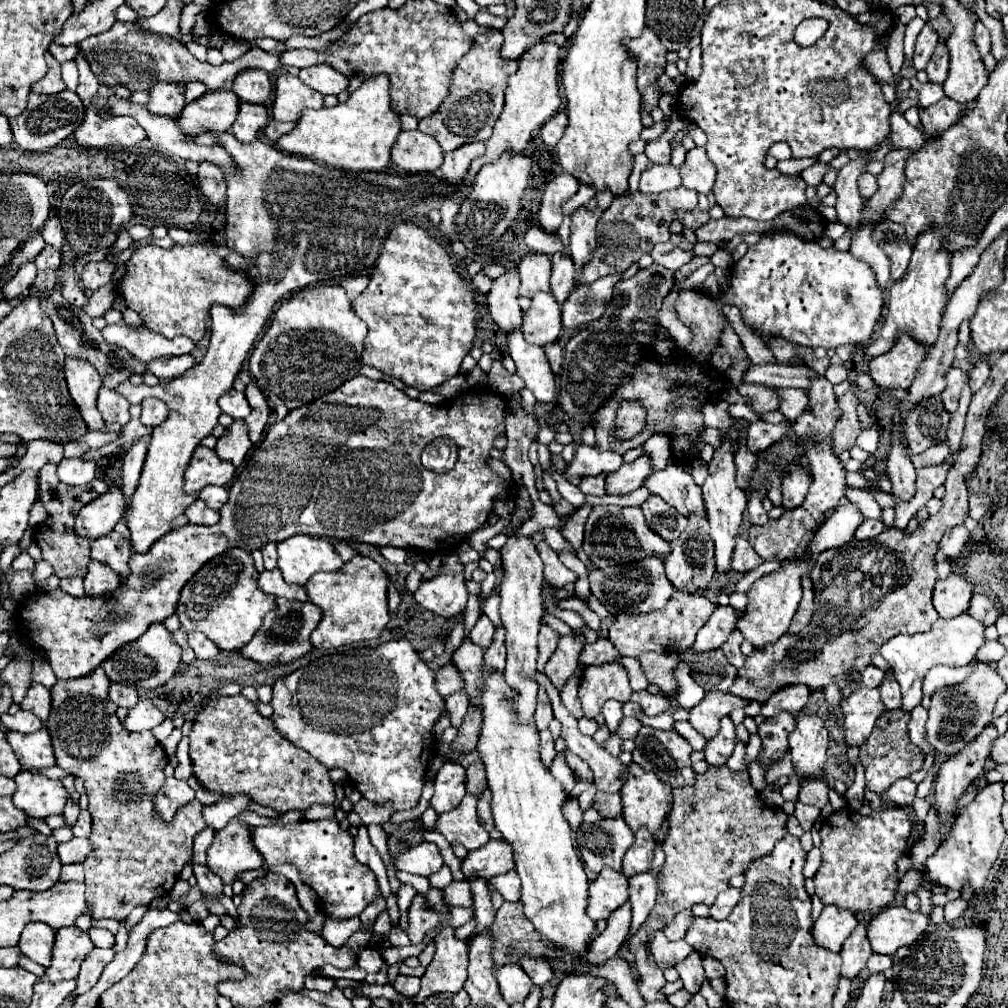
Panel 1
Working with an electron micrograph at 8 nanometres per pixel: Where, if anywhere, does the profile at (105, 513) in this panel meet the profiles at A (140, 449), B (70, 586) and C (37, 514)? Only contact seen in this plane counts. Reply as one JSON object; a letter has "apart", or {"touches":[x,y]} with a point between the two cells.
{"A":{"touches":[121,490]},"B":"apart","C":"apart"}

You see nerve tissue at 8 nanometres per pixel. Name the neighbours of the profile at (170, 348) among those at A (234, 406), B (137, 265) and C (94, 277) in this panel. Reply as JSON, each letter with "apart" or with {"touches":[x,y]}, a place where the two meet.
{"A":"apart","B":{"touches":[170,338]},"C":"apart"}

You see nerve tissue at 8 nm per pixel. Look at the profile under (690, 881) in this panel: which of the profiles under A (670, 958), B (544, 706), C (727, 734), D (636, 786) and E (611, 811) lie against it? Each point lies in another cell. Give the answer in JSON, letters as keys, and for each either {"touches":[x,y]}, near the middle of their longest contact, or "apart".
{"A":{"touches":[648,947]},"B":"apart","C":{"touches":[717,766]},"D":{"touches":[671,805]},"E":"apart"}

